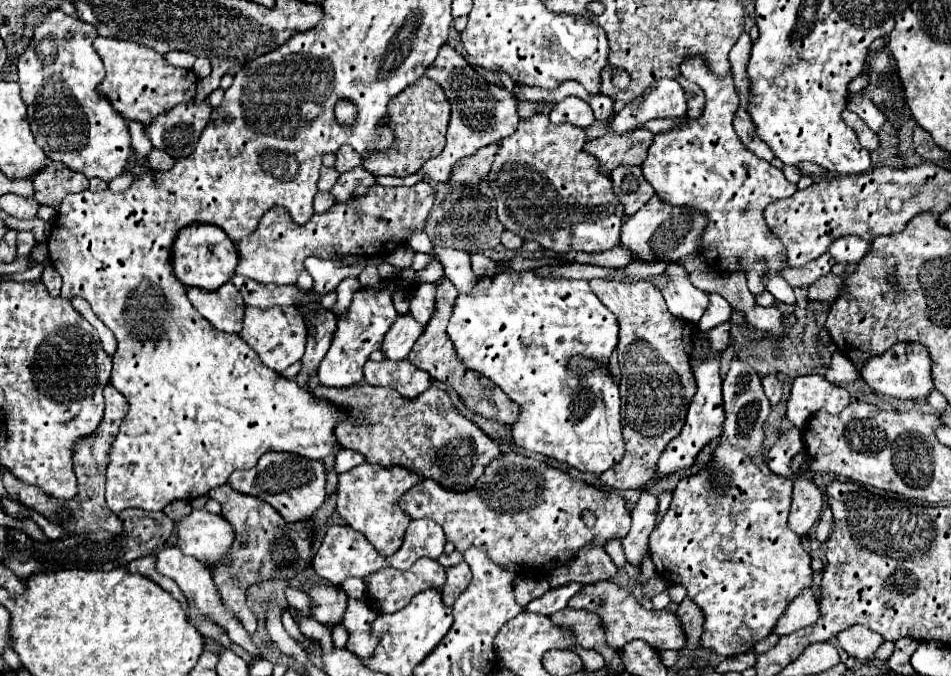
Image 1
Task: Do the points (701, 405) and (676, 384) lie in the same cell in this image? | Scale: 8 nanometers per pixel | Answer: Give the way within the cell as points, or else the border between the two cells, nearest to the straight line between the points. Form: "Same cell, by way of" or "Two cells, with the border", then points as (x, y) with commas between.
Two cells, with the border (655, 470), (660, 455), (663, 455), (668, 443), (676, 435), (680, 434), (685, 420), (687, 420), (690, 403), (697, 391), (697, 383), (692, 367)

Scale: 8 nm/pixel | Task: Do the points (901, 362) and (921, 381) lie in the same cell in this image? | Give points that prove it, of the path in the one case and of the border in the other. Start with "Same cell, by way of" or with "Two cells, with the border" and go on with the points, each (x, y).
Same cell, by way of (910, 366)

